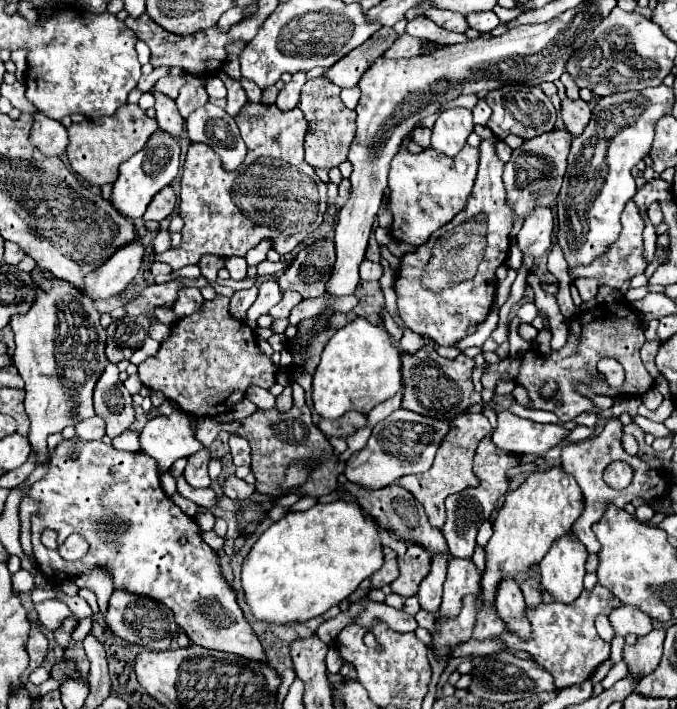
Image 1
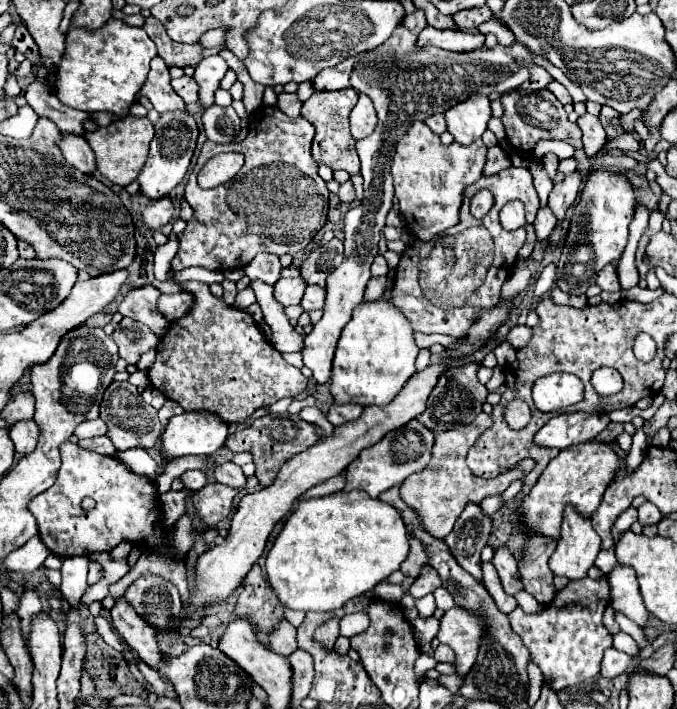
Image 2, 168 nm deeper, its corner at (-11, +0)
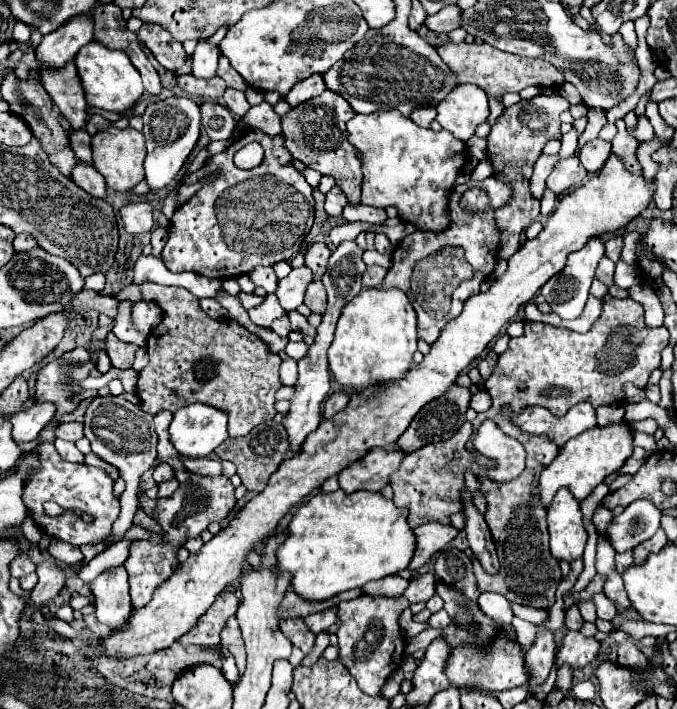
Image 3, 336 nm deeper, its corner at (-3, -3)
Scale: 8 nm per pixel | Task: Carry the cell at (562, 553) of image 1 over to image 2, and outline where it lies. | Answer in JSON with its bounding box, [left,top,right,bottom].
[550,505,602,579]

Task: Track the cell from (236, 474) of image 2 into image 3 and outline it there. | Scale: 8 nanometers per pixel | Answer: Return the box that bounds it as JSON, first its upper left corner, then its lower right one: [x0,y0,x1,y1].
[184,458,222,476]

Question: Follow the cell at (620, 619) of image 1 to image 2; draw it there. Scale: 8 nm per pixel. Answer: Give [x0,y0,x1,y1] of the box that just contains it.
[608,563,648,627]

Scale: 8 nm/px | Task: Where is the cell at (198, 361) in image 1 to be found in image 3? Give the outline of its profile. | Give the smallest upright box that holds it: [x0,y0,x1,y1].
[138,284,282,438]

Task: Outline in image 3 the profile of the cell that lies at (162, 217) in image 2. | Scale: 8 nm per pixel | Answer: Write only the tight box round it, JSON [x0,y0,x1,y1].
[120,202,154,234]

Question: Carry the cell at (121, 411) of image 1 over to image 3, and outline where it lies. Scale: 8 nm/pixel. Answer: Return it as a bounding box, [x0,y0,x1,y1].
[84,394,158,538]

